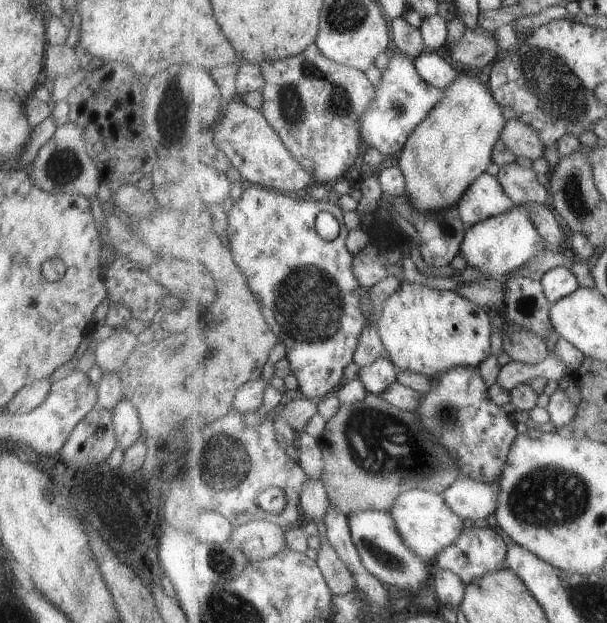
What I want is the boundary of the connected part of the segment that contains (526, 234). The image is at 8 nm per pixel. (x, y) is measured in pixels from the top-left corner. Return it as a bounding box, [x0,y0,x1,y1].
[462,204,546,281]

